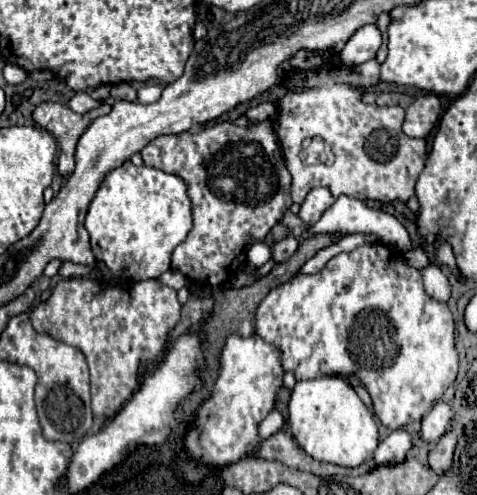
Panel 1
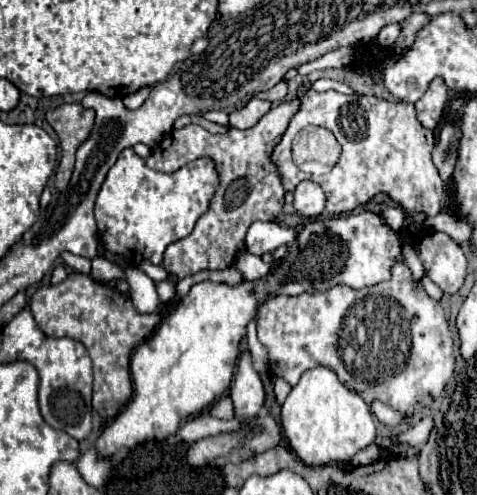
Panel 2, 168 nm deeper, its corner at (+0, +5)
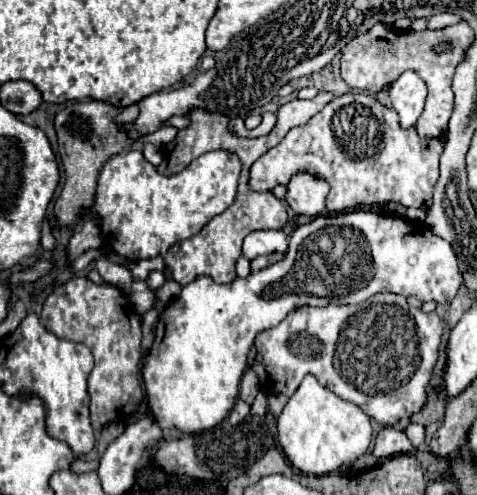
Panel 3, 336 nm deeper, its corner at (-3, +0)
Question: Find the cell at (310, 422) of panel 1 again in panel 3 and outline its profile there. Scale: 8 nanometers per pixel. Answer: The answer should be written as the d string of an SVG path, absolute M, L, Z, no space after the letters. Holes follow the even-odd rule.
M311 374L305 376L277 418L277 438L285 456L297 470L313 476L323 476L343 464L355 462L369 450L371 436L373 428L369 416L359 406L323 388Z

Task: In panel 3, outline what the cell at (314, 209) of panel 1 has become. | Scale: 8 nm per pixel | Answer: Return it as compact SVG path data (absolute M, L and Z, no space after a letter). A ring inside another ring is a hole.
M297 172L287 184L287 204L295 214L319 216L325 210L329 184L325 178L311 172Z

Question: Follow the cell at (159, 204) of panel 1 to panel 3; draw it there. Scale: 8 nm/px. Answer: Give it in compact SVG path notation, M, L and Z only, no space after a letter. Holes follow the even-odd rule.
M127 150L123 154L113 156L111 160L107 160L107 164L103 164L99 172L97 194L95 194L95 210L99 216L99 228L103 232L105 242L109 240L115 252L129 260L151 258L157 254L163 256L175 242L195 236L213 216L221 214L235 202L239 172L241 172L239 158L225 150L207 152L199 156L183 172L173 174L169 178L161 176L157 168L151 162L147 162L143 152L139 150Z

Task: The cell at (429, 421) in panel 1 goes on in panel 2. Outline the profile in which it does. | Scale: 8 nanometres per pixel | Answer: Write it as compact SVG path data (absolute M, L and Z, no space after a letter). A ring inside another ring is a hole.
M428 415L424 419L420 419L414 427L410 427L406 433L400 433L398 435L398 443L408 443L412 447L422 447L426 441L428 441L428 435L434 427L434 419Z

